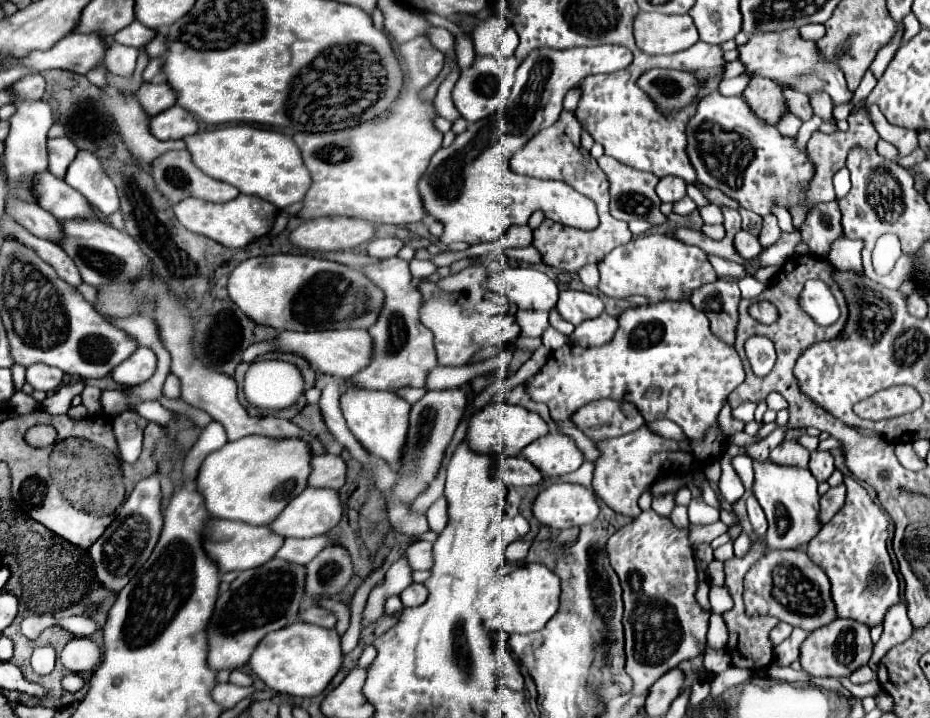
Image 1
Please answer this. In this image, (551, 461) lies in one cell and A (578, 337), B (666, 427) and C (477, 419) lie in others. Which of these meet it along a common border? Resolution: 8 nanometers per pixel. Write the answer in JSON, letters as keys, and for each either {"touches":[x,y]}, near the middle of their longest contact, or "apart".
{"A":"apart","B":"apart","C":{"touches":[533,441]}}

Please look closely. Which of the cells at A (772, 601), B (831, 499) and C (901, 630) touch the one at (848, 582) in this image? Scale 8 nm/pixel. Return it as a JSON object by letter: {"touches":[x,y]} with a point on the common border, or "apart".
{"A":{"touches":[826,577]},"B":{"touches":[840,508]},"C":{"touches":[889,608]}}

